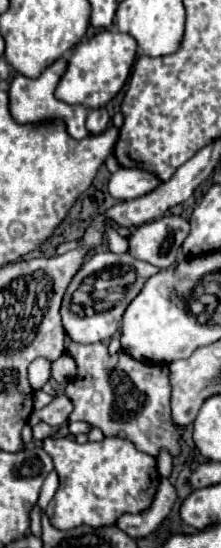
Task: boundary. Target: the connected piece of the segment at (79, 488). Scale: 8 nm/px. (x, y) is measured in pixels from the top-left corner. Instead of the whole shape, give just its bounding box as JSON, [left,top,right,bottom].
[43,437,159,530]

